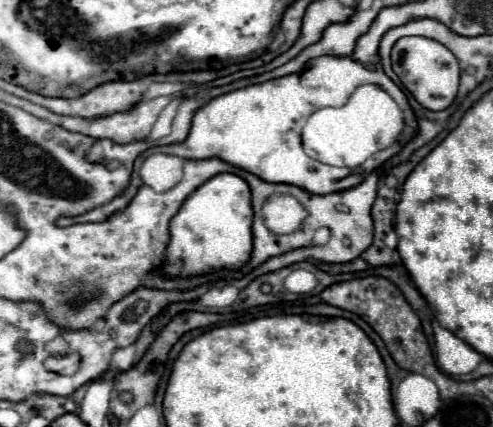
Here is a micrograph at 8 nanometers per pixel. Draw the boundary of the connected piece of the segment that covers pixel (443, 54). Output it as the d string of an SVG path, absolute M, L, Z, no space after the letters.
M402 37L392 49L392 69L398 73L404 87L420 105L432 111L446 109L458 91L460 67L456 57L438 41L426 37Z

